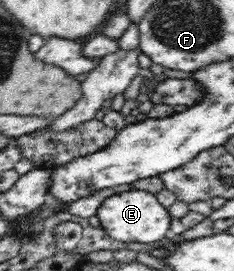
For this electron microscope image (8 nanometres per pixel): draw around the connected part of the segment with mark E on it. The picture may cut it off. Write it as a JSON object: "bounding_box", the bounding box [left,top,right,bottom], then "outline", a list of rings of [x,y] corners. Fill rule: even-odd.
{"bounding_box":[96,189,170,243],"outline":[[[139,189],[114,193],[96,209],[102,230],[121,243],[153,243],[166,237],[170,226],[169,210],[157,202],[155,195]]]}

